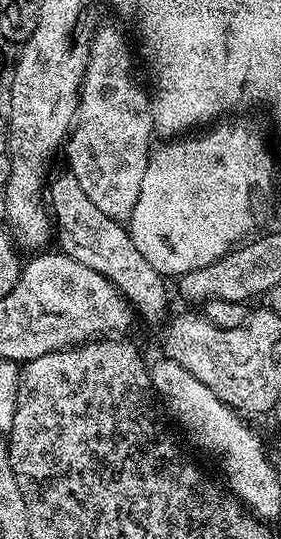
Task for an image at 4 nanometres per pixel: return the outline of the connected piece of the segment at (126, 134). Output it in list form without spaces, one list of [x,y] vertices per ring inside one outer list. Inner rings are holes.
[[[102,24],[88,40],[90,57],[82,75],[82,86],[78,89],[78,112],[74,116],[74,126],[64,141],[64,156],[71,176],[80,182],[80,190],[92,198],[92,203],[108,218],[119,222],[129,221],[140,196],[140,182],[144,182],[144,170],[150,161],[152,143],[150,136],[155,135],[154,119],[150,109],[150,96],[138,85],[138,76],[134,73],[134,56],[130,53],[130,44],[126,36],[114,24]]]

